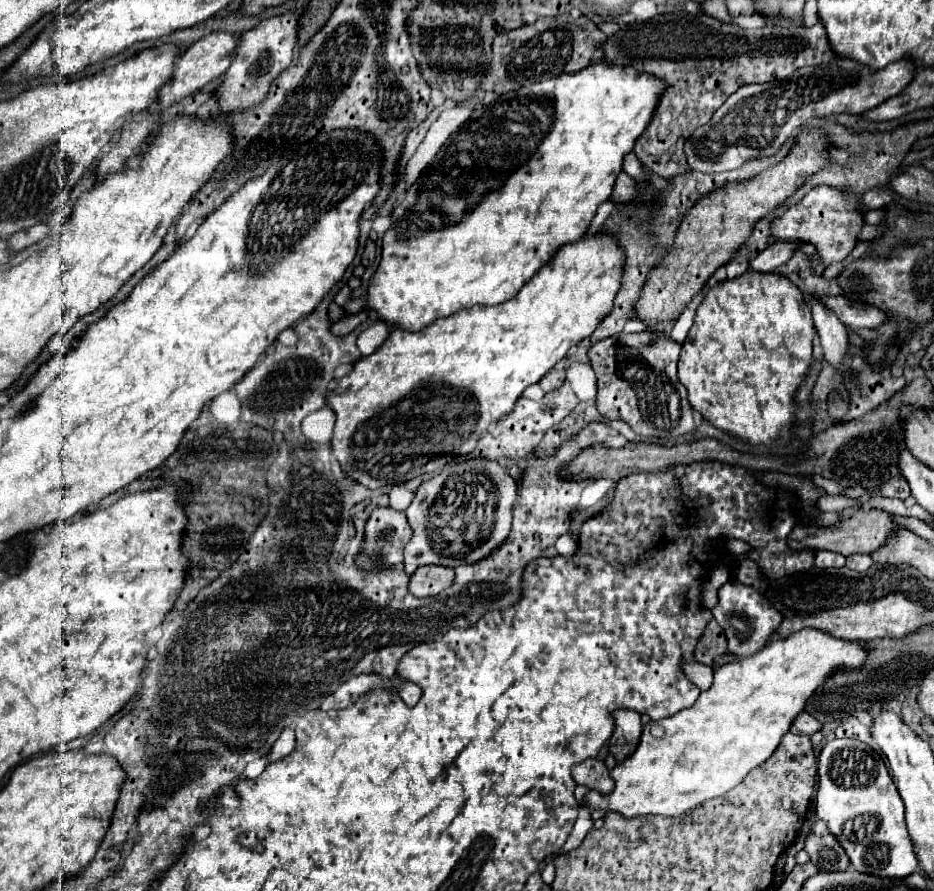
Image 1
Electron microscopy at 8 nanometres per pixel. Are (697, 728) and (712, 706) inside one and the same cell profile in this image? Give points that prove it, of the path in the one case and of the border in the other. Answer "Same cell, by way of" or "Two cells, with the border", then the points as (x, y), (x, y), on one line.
Same cell, by way of (702, 716)

